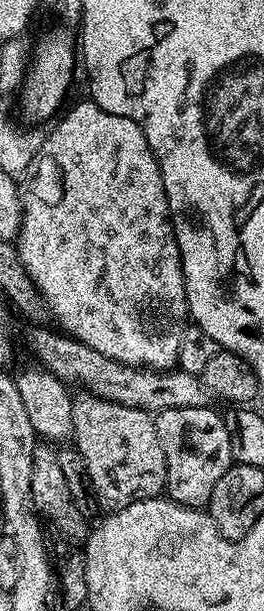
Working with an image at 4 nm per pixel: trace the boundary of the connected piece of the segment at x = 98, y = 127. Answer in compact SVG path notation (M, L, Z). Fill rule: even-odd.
M89 98L83 100L83 104L78 104L75 108L70 109L67 107L61 113L62 121L50 133L48 131L45 133L38 152L21 177L22 224L18 227L16 237L18 257L24 266L26 275L30 278L30 283L38 291L45 311L47 313L50 311L58 319L59 326L57 325L57 327L65 335L73 336L74 339L84 342L92 350L100 350L100 354L104 354L104 358L112 358L116 362L127 364L132 368L170 370L178 363L180 338L188 323L188 309L182 259L174 237L174 227L170 221L170 207L168 198L164 194L160 166L154 156L154 151L148 146L148 138L144 138L142 125L122 114L108 114L99 104Z

